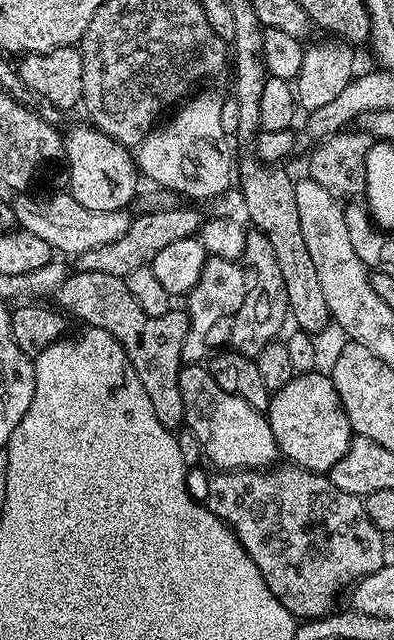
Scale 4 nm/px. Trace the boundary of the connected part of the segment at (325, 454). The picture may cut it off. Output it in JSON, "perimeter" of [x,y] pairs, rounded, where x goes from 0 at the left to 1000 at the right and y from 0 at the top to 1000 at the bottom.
{"perimeter":[[[817,580],[759,583],[708,608],[693,609],[685,633],[670,650],[690,667],[690,680],[706,694],[708,709],[734,725],[787,733],[794,739],[835,741],[843,728],[863,723],[863,717],[873,717],[893,688],[888,656],[863,630],[863,617],[853,617],[853,605],[843,592]]]}

